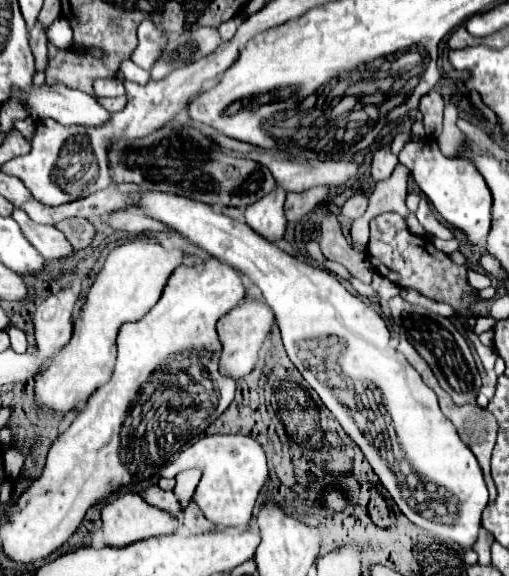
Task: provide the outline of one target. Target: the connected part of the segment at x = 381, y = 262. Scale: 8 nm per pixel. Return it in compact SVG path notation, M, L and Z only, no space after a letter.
M388 212L370 220L368 258L378 274L386 276L402 288L416 288L428 298L450 304L456 316L466 314L470 306L480 300L478 290L468 284L468 266L452 262L452 258L444 252L438 252L428 238L418 238L410 234L406 220L400 214Z

